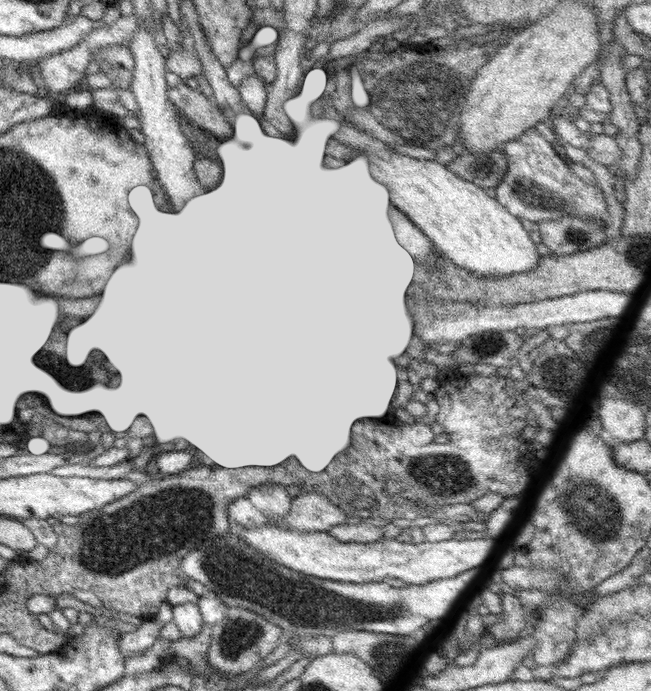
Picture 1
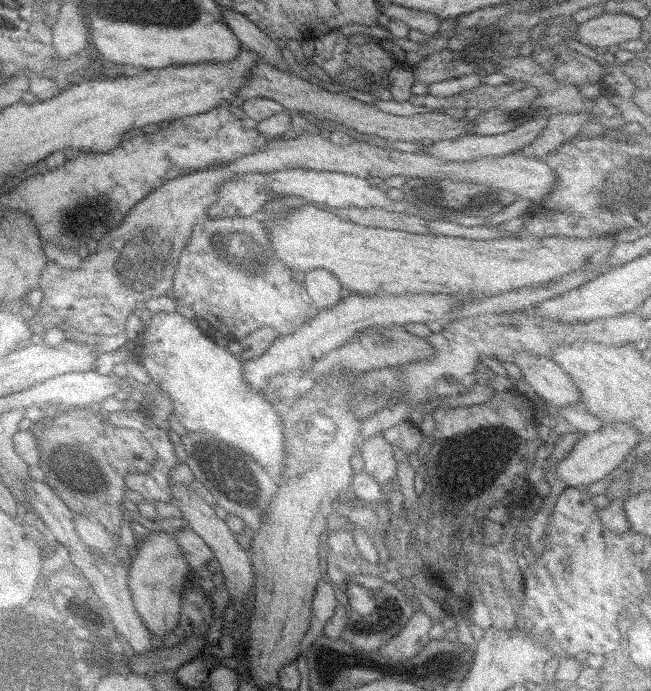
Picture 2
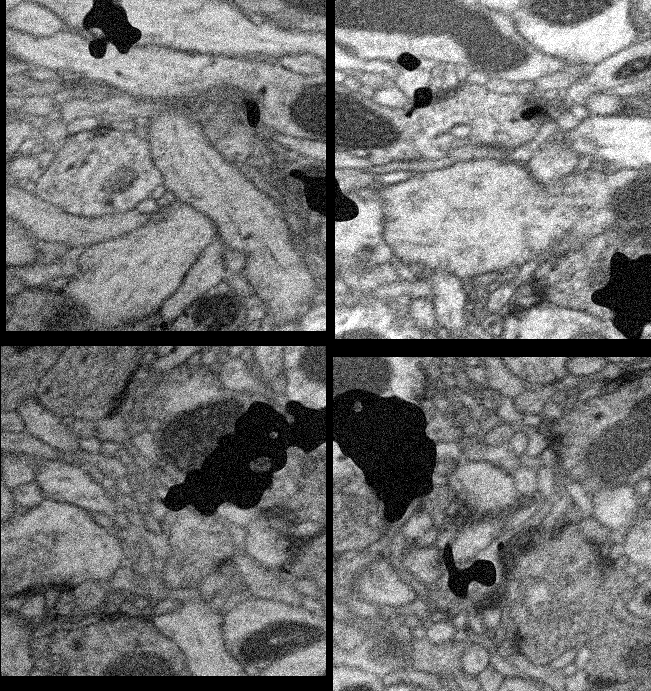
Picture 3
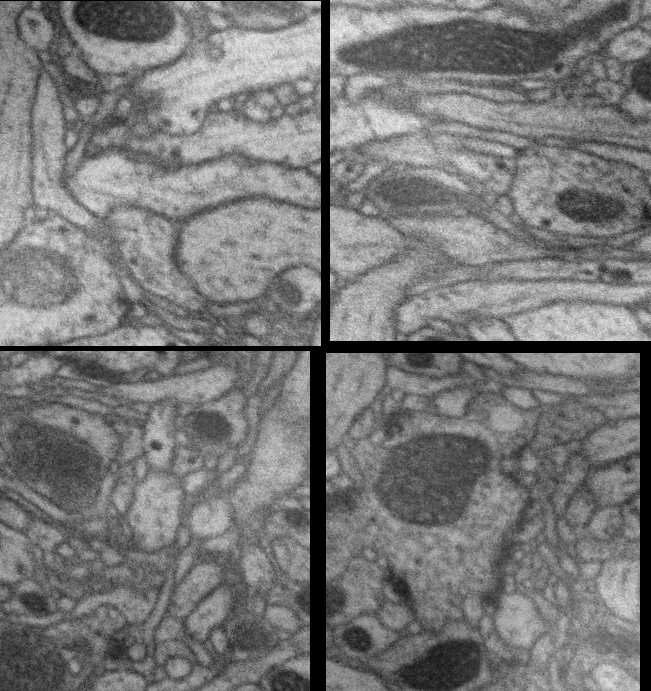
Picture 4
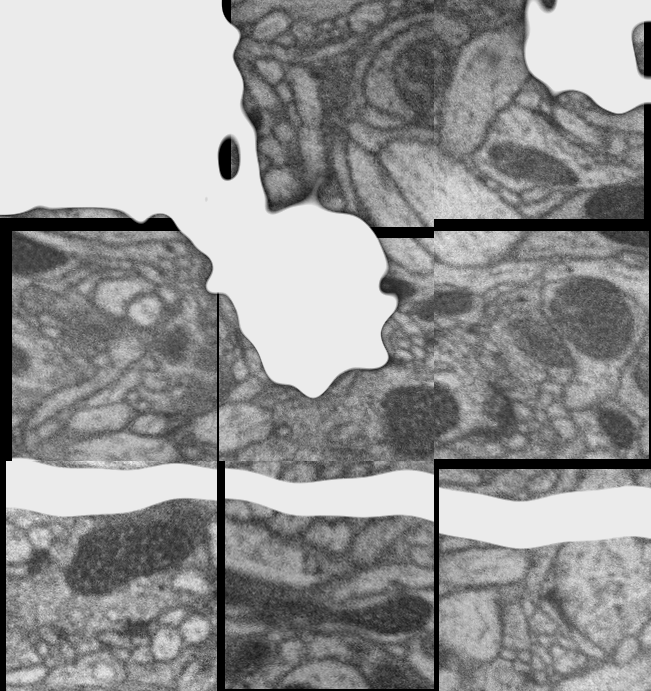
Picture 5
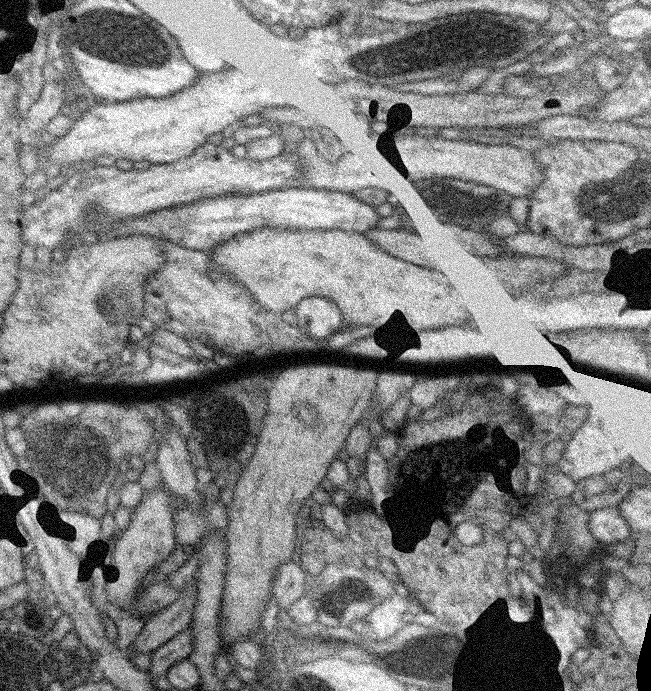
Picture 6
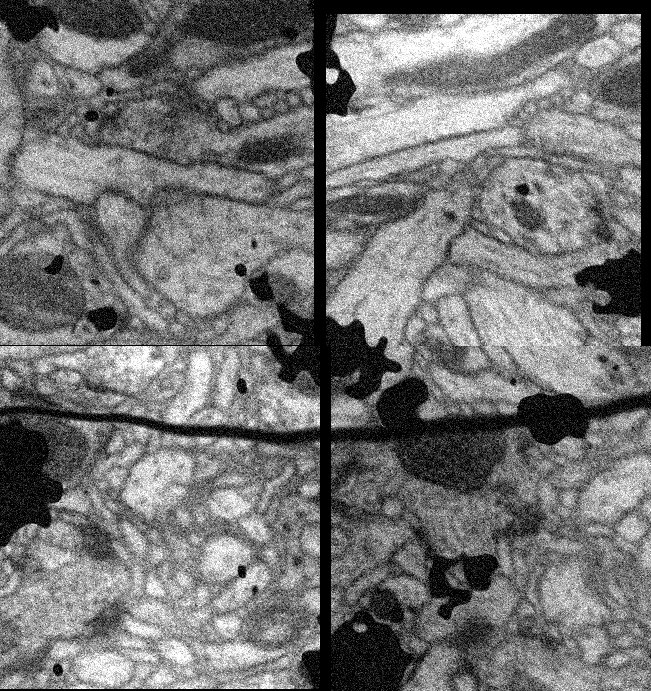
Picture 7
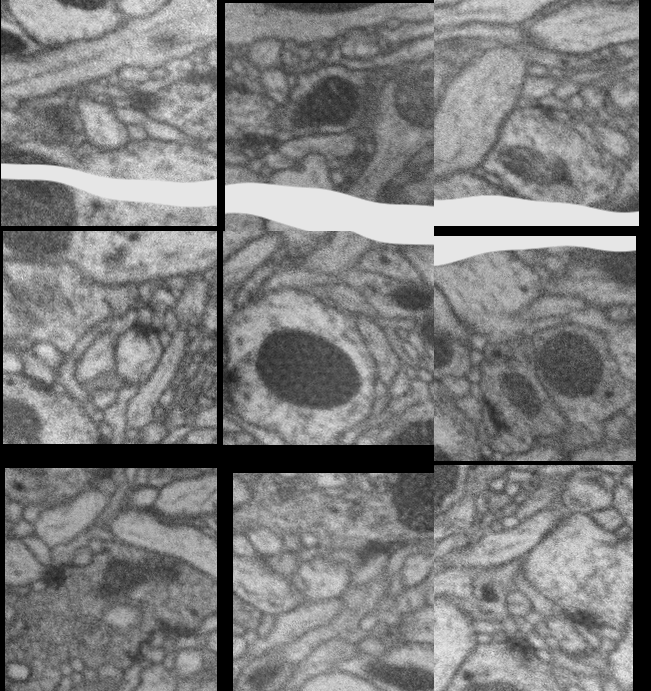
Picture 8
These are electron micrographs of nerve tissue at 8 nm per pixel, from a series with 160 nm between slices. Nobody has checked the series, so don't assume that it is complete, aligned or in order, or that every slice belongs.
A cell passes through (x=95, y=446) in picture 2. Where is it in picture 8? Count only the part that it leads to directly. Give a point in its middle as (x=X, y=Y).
(x=27, y=432)

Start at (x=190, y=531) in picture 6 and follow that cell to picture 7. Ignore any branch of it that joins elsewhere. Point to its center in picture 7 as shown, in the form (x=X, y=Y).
(x=225, y=505)

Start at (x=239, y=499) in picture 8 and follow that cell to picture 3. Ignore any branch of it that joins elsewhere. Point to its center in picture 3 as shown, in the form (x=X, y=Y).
(x=489, y=490)

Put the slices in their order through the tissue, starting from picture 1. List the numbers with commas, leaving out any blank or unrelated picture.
1, 5, 8, 3, 7, 4, 6, 2

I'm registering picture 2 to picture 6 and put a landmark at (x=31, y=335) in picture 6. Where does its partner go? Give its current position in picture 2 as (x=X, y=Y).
(x=47, y=299)

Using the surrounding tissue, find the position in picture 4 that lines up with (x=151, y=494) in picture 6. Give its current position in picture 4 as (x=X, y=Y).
(x=148, y=502)

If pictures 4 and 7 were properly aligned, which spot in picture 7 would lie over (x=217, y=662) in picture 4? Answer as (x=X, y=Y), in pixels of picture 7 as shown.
(x=240, y=660)

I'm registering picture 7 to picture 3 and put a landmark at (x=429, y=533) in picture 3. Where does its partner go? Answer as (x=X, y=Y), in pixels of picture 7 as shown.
(x=231, y=511)

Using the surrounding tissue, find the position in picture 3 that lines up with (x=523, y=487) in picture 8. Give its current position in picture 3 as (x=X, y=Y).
(x=106, y=450)

